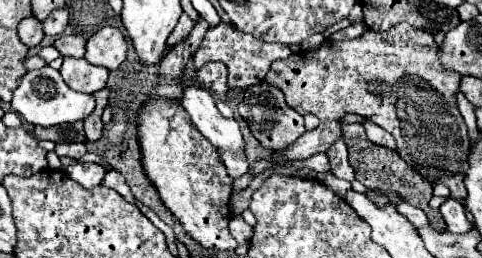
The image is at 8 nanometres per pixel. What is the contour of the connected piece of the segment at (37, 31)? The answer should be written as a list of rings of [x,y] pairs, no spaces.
[[[35,16],[25,18],[25,22],[19,24],[19,38],[25,46],[35,48],[39,46],[39,42],[43,40],[43,30],[41,30],[41,22]]]

